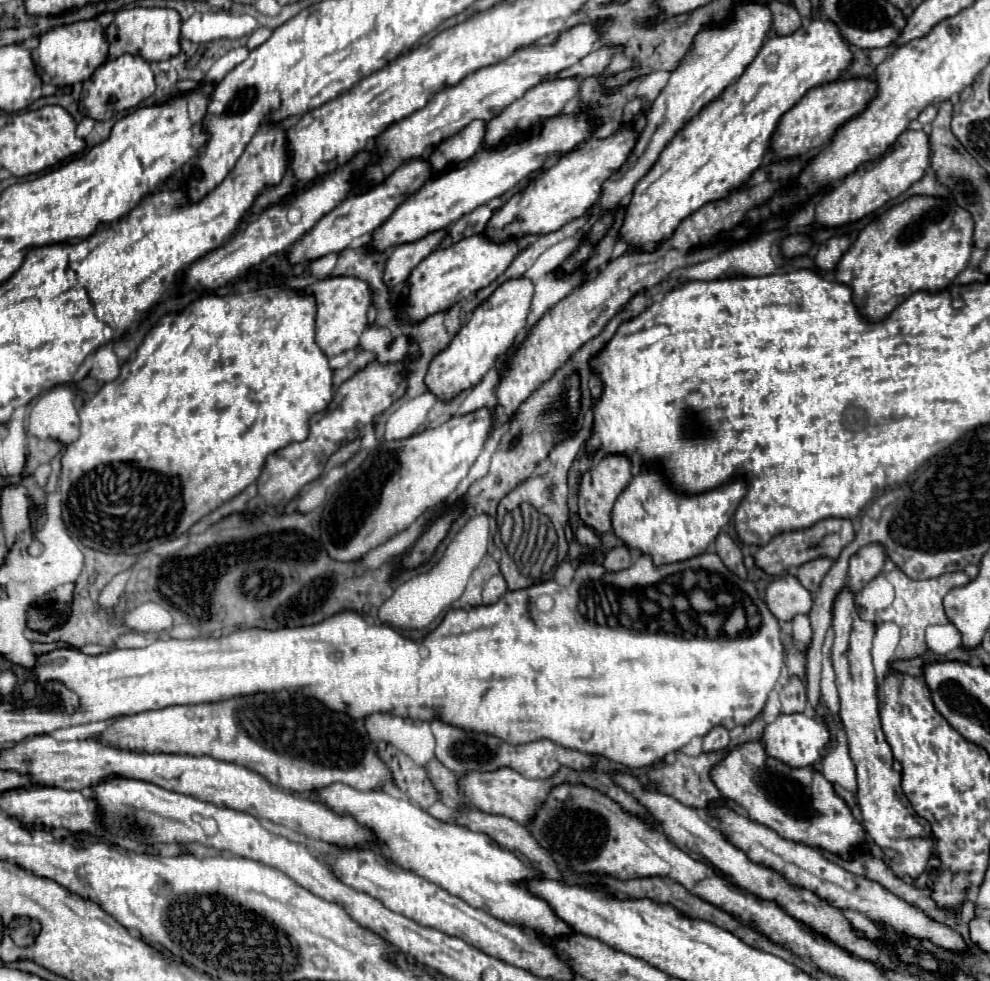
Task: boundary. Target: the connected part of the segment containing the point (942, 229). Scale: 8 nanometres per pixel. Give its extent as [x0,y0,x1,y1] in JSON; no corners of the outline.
[836,195,974,321]

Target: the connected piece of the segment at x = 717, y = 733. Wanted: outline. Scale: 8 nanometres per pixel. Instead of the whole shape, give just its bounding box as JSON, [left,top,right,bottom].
[704,725,730,751]

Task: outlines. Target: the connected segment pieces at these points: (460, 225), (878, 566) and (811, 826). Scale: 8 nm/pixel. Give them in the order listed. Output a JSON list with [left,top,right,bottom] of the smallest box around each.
[[448,205,494,241],[848,543,886,591],[710,741,870,859]]

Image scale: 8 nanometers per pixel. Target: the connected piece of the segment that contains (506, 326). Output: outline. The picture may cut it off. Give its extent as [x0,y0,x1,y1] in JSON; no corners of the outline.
[426,277,534,401]

